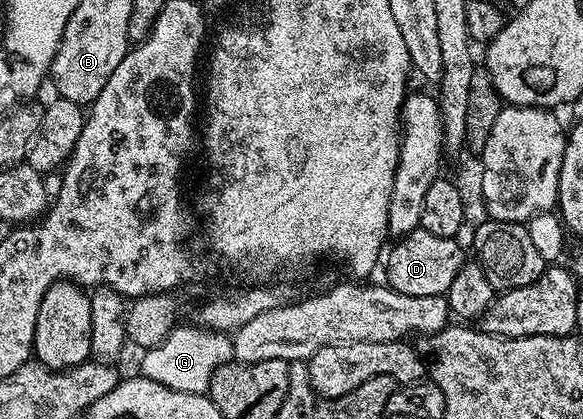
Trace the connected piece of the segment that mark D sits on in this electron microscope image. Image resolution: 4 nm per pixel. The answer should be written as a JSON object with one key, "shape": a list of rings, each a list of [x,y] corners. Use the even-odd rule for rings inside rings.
{"shape":[[[420,229],[398,238],[394,243],[397,244],[393,248],[390,246],[387,251],[387,259],[389,255],[387,283],[400,295],[411,297],[445,295],[451,289],[451,281],[455,281],[459,269],[467,261],[467,255],[461,252],[462,244],[457,239],[435,237],[435,233],[427,233]]]}

